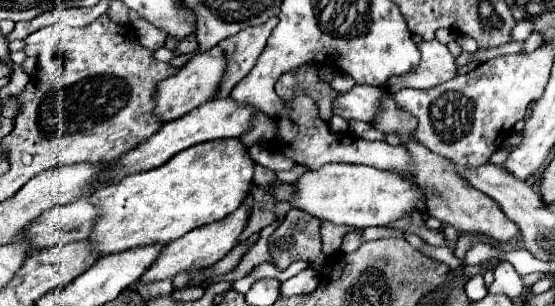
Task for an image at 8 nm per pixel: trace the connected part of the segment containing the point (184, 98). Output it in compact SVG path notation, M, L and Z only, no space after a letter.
M213 47L205 53L195 55L175 75L171 75L171 77L163 79L161 83L157 83L157 89L155 89L155 115L159 115L159 121L161 123L175 121L175 119L187 115L189 111L193 111L195 107L199 107L201 103L213 99L219 91L223 71L225 71L225 55L219 47Z

